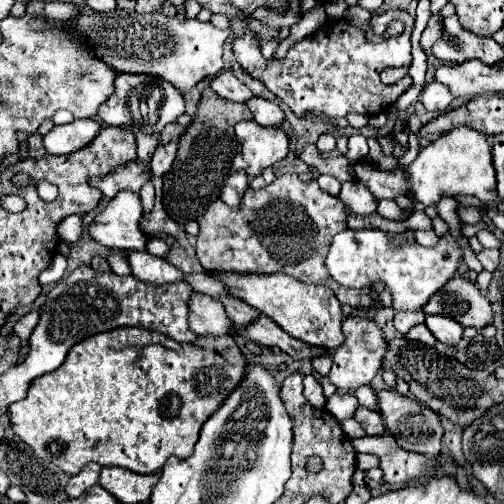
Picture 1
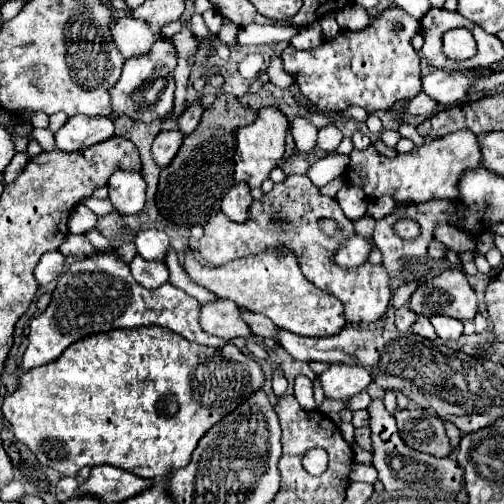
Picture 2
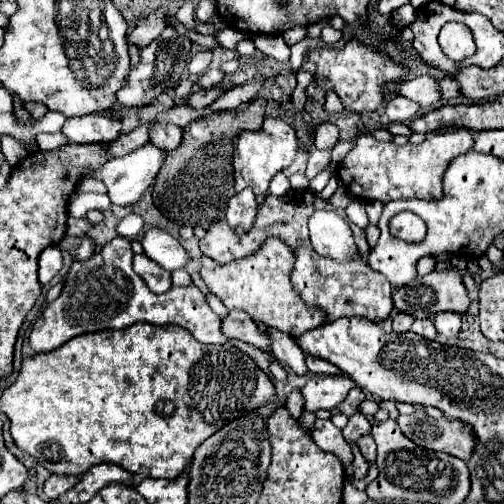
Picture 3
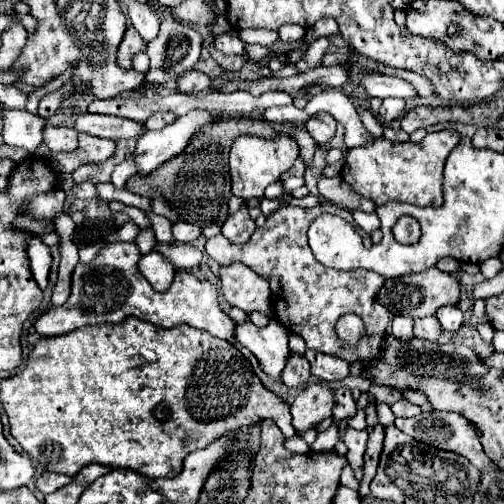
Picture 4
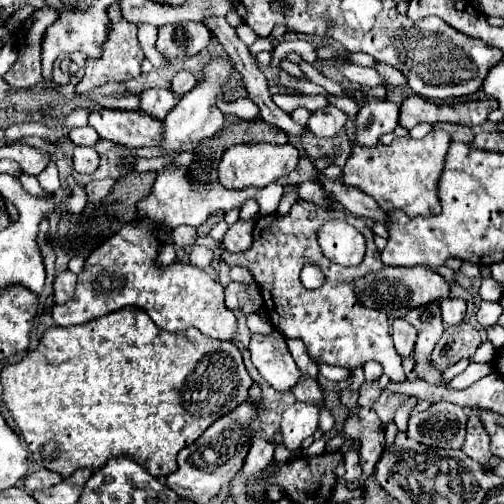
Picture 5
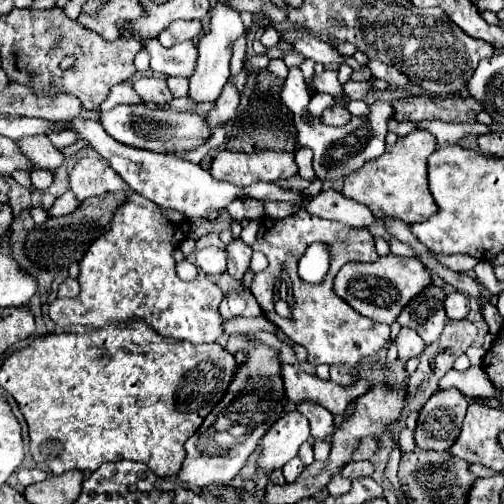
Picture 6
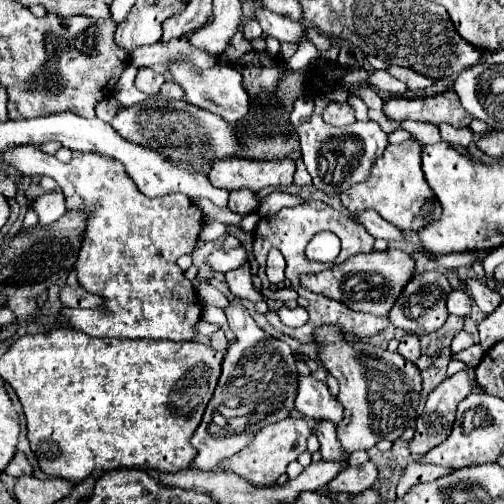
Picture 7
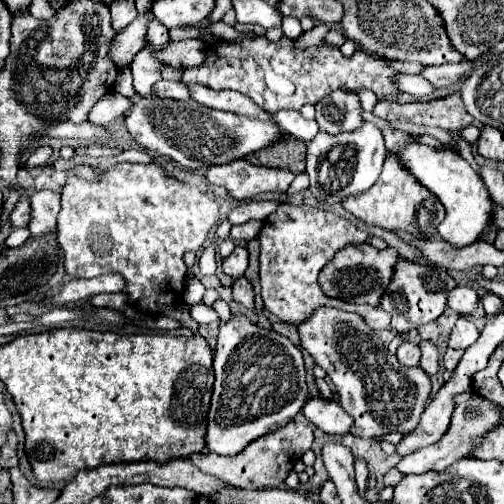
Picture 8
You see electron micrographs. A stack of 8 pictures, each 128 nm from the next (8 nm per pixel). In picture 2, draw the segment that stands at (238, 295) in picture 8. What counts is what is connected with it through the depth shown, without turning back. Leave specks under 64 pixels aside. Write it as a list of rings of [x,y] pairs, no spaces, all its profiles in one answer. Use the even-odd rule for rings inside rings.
[[[244,182],[234,184],[222,200],[222,212],[234,222],[244,222],[250,202],[252,202],[252,196],[250,196],[248,184],[244,184]]]

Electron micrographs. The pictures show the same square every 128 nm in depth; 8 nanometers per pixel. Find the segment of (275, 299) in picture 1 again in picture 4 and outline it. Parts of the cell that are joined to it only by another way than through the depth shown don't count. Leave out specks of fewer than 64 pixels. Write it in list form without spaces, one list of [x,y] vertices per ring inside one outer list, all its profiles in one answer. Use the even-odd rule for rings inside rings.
[[[228,264],[220,268],[220,284],[222,284],[222,296],[230,306],[236,306],[244,310],[246,314],[262,312],[270,320],[276,318],[274,306],[272,306],[272,290],[270,282],[248,268],[246,264]]]

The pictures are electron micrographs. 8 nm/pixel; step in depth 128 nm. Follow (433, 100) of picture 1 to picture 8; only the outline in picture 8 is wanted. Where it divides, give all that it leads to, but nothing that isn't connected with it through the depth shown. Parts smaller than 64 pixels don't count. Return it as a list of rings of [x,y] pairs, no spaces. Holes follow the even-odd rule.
[[[364,122],[358,130],[336,136],[320,130],[312,140],[306,142],[306,172],[310,176],[312,196],[322,204],[338,204],[352,194],[368,190],[380,176],[386,156],[388,150],[384,148],[382,130],[374,124]]]

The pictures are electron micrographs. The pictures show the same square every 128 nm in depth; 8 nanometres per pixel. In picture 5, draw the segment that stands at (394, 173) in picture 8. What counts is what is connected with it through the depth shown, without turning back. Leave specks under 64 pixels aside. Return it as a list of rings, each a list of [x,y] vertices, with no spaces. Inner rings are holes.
[[[430,130],[424,138],[396,138],[390,146],[352,146],[344,164],[344,184],[354,186],[372,196],[382,210],[404,210],[410,218],[440,214],[438,180],[444,170],[446,152],[450,148],[450,134],[444,130]]]

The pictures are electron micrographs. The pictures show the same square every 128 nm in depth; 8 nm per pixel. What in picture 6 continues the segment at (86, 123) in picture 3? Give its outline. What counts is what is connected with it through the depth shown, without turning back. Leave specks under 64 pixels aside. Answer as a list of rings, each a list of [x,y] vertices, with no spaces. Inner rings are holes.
[[[146,104],[136,106],[116,106],[108,112],[100,112],[100,124],[102,128],[118,142],[144,148],[152,152],[174,152],[174,150],[190,150],[206,142],[210,136],[206,122],[198,114],[188,112],[170,112],[170,110],[158,110],[150,108]]]

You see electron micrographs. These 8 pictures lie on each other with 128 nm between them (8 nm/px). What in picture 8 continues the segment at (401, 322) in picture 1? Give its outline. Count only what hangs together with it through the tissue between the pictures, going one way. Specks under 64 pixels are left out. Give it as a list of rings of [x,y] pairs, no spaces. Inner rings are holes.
[[[404,340],[404,342],[400,344],[396,356],[398,356],[398,360],[400,360],[402,364],[406,364],[406,366],[418,366],[418,362],[420,362],[420,348],[418,348],[418,344],[412,344],[412,342]]]

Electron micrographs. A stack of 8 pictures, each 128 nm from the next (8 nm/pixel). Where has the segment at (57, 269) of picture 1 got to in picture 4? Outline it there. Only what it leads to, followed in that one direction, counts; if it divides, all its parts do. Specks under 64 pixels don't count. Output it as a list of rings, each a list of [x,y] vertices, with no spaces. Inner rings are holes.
[[[32,238],[30,246],[28,246],[28,258],[30,258],[32,276],[38,282],[38,286],[44,290],[48,286],[48,274],[50,274],[50,266],[52,266],[50,248],[40,238]]]

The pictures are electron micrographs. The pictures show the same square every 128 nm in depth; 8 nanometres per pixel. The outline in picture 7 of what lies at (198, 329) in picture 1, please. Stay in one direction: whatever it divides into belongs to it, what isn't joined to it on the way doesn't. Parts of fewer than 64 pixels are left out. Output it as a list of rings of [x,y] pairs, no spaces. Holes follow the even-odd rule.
[[[298,376],[296,410],[310,420],[332,420],[338,424],[342,420],[342,406],[338,398],[330,394],[330,388],[310,376]]]

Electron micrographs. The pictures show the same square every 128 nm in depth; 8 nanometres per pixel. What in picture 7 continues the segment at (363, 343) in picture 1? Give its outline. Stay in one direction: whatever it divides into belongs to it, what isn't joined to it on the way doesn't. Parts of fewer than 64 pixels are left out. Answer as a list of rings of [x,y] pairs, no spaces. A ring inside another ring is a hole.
[[[294,416],[284,418],[276,424],[270,424],[268,428],[262,428],[256,434],[256,438],[252,440],[252,444],[248,448],[244,448],[244,452],[232,456],[232,460],[228,460],[228,464],[224,464],[222,470],[236,472],[238,476],[242,476],[244,480],[248,480],[256,486],[274,484],[276,478],[286,472],[286,466],[306,450],[306,440],[310,434],[312,434],[312,430],[304,418],[294,418]]]

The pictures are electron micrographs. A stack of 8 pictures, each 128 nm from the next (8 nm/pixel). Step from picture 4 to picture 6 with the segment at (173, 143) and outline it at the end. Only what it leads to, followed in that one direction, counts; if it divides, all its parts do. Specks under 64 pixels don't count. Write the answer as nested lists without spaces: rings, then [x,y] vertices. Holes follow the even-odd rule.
[[[218,2],[210,12],[210,32],[198,38],[198,62],[196,70],[190,76],[190,94],[188,98],[192,102],[216,102],[222,94],[224,84],[230,78],[230,58],[232,58],[232,42],[244,34],[244,26],[240,20],[240,14]]]

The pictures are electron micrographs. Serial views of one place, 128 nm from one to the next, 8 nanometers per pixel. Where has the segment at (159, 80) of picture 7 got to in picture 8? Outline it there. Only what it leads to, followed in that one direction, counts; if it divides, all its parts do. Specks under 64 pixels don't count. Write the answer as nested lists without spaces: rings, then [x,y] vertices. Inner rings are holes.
[[[150,44],[144,46],[144,50],[140,50],[136,54],[136,58],[132,60],[132,76],[134,76],[134,90],[140,96],[152,96],[152,86],[156,84],[156,80],[160,80],[160,62],[152,56],[150,52]]]

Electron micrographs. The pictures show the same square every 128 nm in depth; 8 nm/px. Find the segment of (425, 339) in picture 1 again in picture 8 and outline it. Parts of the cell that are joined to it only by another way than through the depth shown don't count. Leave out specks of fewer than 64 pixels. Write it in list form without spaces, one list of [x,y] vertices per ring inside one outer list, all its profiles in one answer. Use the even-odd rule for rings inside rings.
[[[402,258],[396,264],[392,286],[388,286],[388,294],[384,294],[380,306],[392,316],[392,328],[406,334],[412,328],[438,320],[446,310],[446,296],[454,286],[456,280],[444,268],[434,264],[416,264]]]

